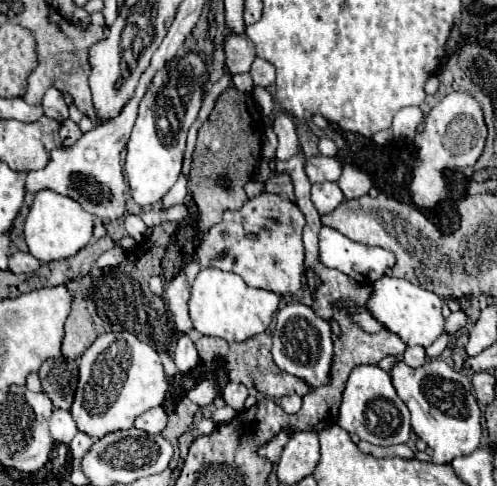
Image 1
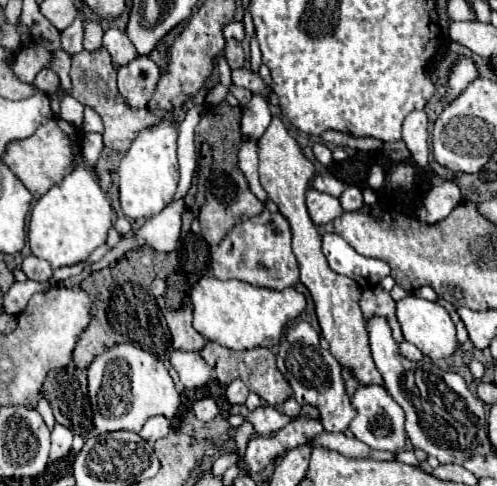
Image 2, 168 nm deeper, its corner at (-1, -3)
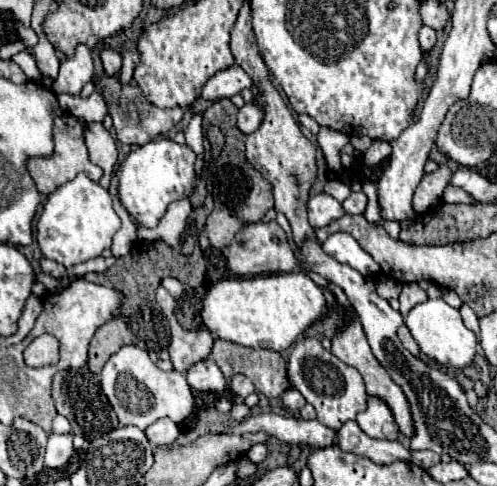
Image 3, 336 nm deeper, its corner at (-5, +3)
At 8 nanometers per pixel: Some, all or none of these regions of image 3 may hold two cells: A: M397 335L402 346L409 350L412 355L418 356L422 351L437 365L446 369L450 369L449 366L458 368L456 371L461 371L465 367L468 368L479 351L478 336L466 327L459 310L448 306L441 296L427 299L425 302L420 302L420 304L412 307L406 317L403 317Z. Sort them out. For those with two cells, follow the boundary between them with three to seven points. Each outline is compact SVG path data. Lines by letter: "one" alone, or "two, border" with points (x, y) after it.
A: two, border (402, 324), (410, 332), (420, 350)

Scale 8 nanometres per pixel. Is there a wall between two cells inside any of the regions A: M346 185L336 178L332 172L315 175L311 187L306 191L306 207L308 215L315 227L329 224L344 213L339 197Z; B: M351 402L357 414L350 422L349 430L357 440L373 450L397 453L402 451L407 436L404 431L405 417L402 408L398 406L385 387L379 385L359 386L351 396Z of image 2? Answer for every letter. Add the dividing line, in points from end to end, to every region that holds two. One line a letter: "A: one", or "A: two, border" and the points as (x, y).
A: two, border (310, 188), (312, 187), (317, 191), (324, 191), (329, 195), (338, 197)
B: one

